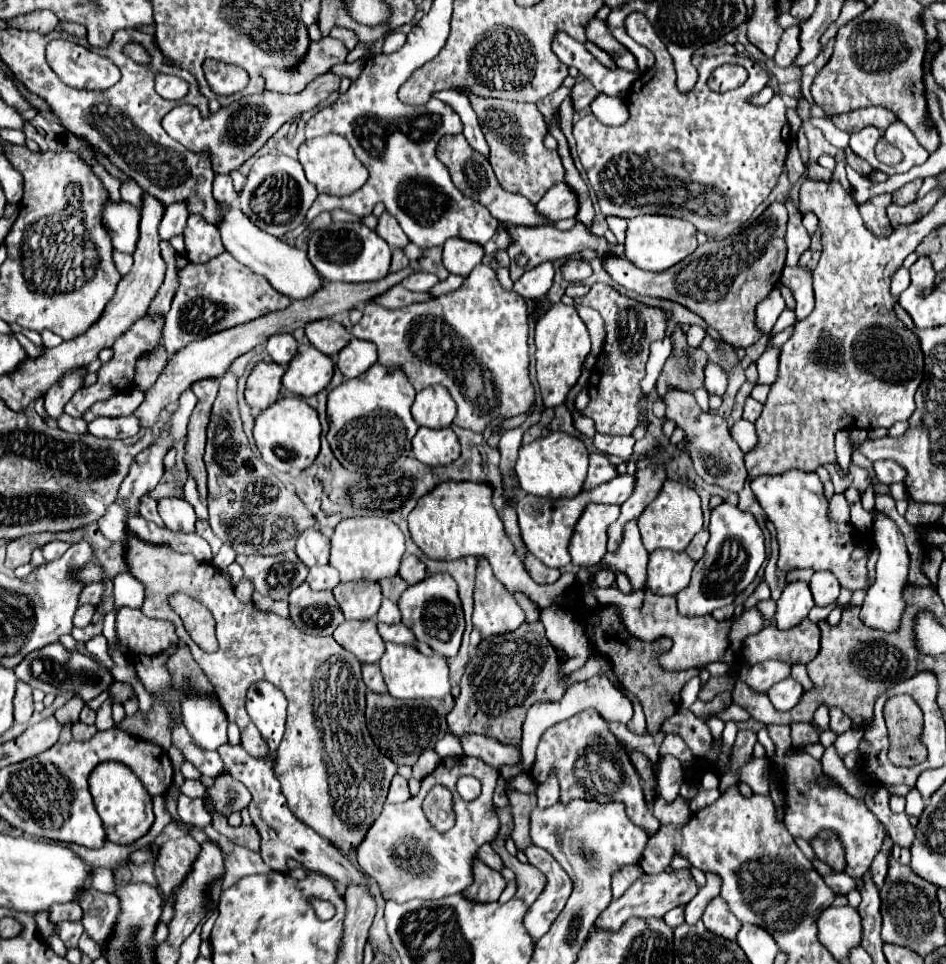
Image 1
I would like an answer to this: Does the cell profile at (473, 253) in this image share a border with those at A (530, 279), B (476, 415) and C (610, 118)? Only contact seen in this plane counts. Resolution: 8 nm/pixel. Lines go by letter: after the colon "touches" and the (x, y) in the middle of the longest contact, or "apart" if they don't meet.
A: apart
B: touches (473, 269)
C: apart

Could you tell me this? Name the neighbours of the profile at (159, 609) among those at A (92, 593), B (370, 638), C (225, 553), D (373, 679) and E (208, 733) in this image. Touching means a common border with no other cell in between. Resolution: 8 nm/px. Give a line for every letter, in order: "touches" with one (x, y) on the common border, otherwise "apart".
A: apart
B: touches (346, 651)
C: touches (216, 568)
D: touches (362, 678)
E: touches (222, 708)

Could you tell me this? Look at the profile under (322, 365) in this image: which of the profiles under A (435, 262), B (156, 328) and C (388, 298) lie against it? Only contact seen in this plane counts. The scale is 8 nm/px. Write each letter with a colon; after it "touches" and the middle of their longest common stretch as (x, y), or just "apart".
A: apart
B: apart
C: apart

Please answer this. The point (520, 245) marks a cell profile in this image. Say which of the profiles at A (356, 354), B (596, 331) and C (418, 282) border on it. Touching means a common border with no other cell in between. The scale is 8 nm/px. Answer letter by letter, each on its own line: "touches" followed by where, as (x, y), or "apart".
A: apart
B: apart
C: apart

